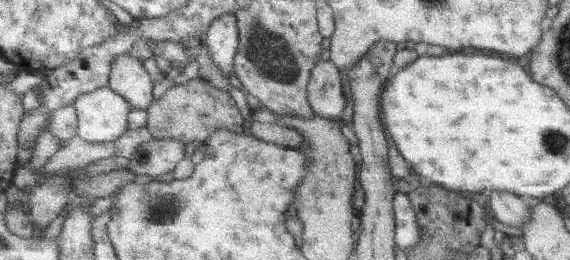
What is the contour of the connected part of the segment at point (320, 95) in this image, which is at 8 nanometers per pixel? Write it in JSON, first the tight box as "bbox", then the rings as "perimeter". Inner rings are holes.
{"bbox":[309,60,346,118],"perimeter":[[[323,60],[314,69],[309,83],[309,100],[317,115],[326,118],[339,118],[346,111],[346,95],[342,73],[331,60]]]}

